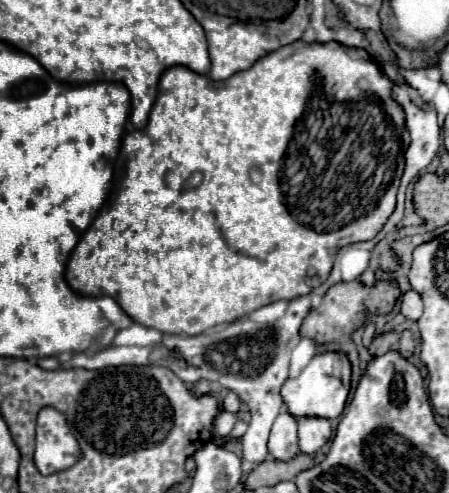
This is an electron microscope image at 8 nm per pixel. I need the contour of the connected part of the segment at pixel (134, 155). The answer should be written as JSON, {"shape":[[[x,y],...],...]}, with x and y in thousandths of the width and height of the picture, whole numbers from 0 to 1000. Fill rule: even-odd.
{"shape":[[[659,81],[641,93],[628,93],[624,101],[584,114],[579,122],[570,122],[570,130],[561,130],[561,138],[526,146],[508,162],[477,166],[463,158],[468,154],[437,150],[414,134],[383,134],[365,146],[352,170],[347,211],[334,227],[339,247],[330,243],[325,260],[298,264],[276,280],[272,304],[258,320],[267,325],[267,345],[254,345],[256,369],[249,369],[247,381],[258,385],[247,389],[249,402],[234,410],[205,458],[192,467],[192,475],[156,515],[147,548],[147,568],[160,580],[160,588],[192,600],[249,600],[294,649],[330,665],[347,665],[365,677],[437,682],[472,661],[543,645],[561,629],[601,613],[633,604],[650,609],[708,584],[731,564],[744,519],[762,499],[829,487],[846,471],[846,462],[882,422],[882,389],[891,377],[891,357],[900,349],[900,308],[909,300],[909,260],[900,252],[900,223],[873,199],[873,162],[864,162],[851,150],[837,122],[811,97],[780,97],[757,85],[682,89],[677,81]],[[437,345],[454,353],[450,373],[432,385],[410,381],[405,373]]]}

